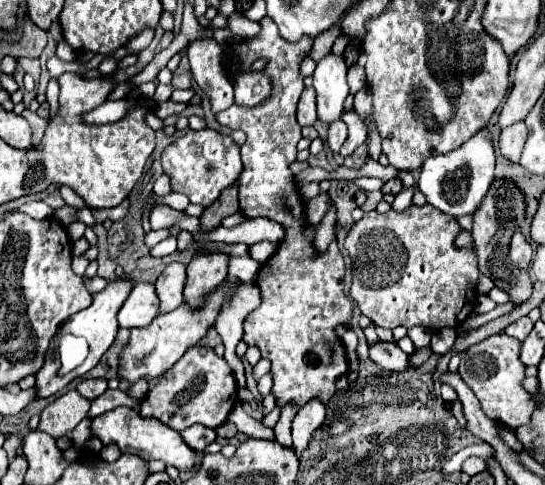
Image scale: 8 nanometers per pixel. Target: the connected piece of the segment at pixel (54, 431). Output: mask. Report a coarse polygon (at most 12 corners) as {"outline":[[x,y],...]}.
{"outline":[[67,391],[43,409],[37,429],[59,439],[91,403]]}

